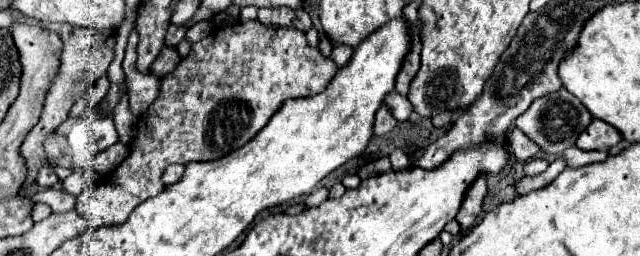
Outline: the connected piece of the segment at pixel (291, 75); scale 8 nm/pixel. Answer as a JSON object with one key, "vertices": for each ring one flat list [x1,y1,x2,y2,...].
{"vertices":[[257,18,215,28,209,36,195,42,189,56,183,58,173,72,161,78,161,92,157,100,147,108,145,116,137,120,137,134,131,142,129,156,115,168,115,172,103,184,85,188,77,198,75,210,85,216,89,228,123,224,133,208,143,200,157,196,163,190,161,174,169,164,187,164,191,160,217,160,225,154,241,148,249,142,277,112,287,98,311,96,327,88,339,66,333,58,321,54,311,46,305,32,297,28,273,28,261,24]]}

